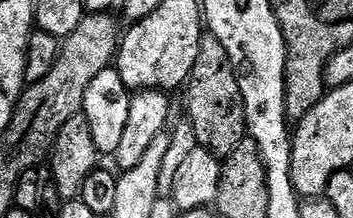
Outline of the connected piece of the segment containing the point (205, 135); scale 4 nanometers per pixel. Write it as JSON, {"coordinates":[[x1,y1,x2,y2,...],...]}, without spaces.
{"coordinates":[[211,35,201,39,201,51,193,71,196,77,189,75,186,82,188,89,187,120,192,122,197,146,208,149,213,156,227,159,239,145,243,145,248,132,248,122,242,102,242,85,238,83,232,71,233,58,225,47]]}

